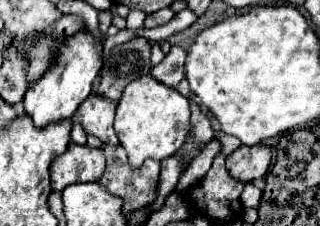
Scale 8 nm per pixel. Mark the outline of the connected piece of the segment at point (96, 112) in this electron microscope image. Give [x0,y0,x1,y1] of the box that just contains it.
[78,96,118,146]

